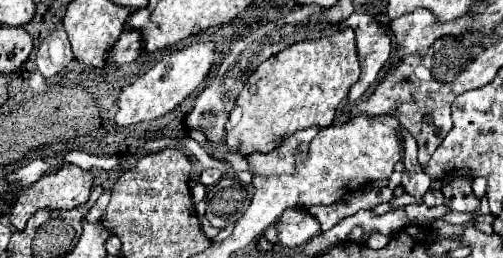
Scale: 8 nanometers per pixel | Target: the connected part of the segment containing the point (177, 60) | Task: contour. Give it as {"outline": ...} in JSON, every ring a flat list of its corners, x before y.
{"outline":[[200,42,184,48,182,52,168,54,162,58,152,70,148,70,142,78,138,78,134,84,124,88,118,98,118,112,116,112,116,124,126,128,144,120,156,120,164,116,166,112,174,110,188,94,192,94,202,80,208,76,210,66,214,60,214,44,212,42]]}

